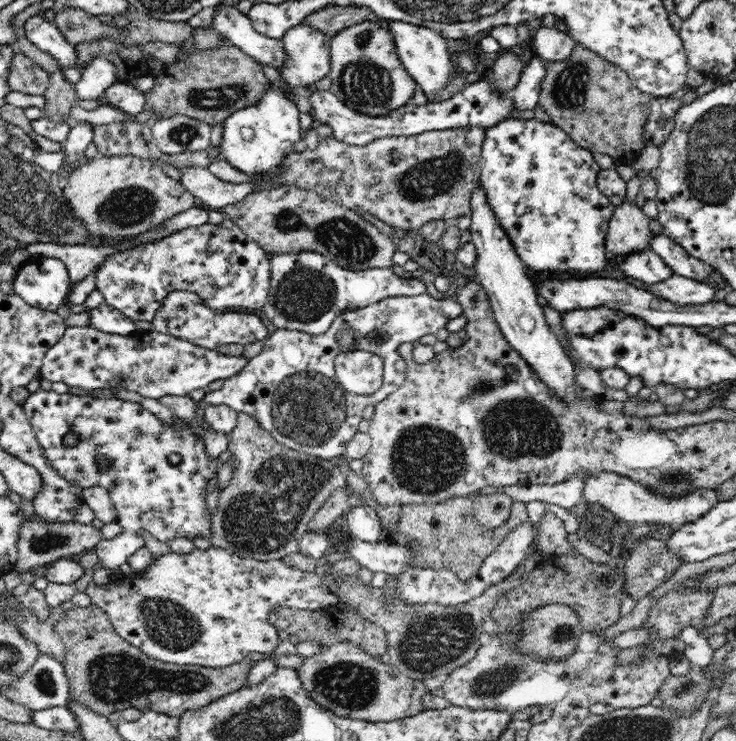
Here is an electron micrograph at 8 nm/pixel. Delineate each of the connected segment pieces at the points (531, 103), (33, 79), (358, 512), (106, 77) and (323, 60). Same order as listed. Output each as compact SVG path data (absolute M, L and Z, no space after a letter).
M533 55L530 62L524 66L522 76L510 97L515 110L533 110L539 105L542 80L546 77L547 62L537 55Z
M19 50L10 64L8 87L10 91L28 95L44 95L49 88L51 75Z
M354 499L350 512L345 514L345 523L351 534L360 541L378 543L384 529L374 509Z
M96 58L82 71L82 78L75 85L77 98L100 99L102 94L115 82L116 67L102 58Z
M304 23L290 28L281 39L286 51L280 77L290 89L310 87L331 70L331 38Z

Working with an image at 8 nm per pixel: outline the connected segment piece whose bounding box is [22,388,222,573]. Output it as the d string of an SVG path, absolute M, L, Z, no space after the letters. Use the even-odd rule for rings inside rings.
M38 389L30 394L22 405L40 446L44 449L50 465L64 477L70 486L78 484L82 489L101 486L109 492L110 500L117 510L117 523L123 528L120 535L112 540L102 540L94 549L102 567L115 571L126 563L140 548L145 547L144 540L139 536L140 528L150 533L156 540L167 543L172 538L194 538L210 540L212 536L212 513L206 507L204 490L209 478L222 466L218 458L209 461L206 456L206 445L200 437L196 437L191 425L182 427L164 424L155 414L142 407L140 403L125 401L114 397L102 399L92 395L59 394L55 391ZM74 432L80 437L78 446L64 446L63 436ZM106 458L112 462L106 470L98 470L96 460Z

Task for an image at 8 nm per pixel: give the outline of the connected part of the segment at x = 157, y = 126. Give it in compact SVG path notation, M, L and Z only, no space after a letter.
M182 115L166 116L151 122L150 126L156 146L166 154L203 151L210 146L213 126L201 120Z

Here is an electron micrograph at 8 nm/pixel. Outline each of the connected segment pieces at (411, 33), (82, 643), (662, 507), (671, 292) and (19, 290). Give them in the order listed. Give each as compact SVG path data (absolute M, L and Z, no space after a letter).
M388 20L385 23L393 37L399 60L406 73L412 77L424 95L433 100L452 82L455 64L448 51L447 39L430 28L408 24L400 20Z
M91 603L86 607L74 607L74 609L65 610L64 616L53 623L54 632L62 640L65 647L65 660L62 664L69 682L69 695L76 700L78 705L84 705L99 715L108 716L116 710L137 708L142 712L154 710L171 717L180 717L184 711L208 706L210 702L218 700L218 698L222 698L234 690L240 690L245 686L250 669L266 656L262 653L252 653L250 658L245 657L244 660L236 661L231 665L216 668L164 663L149 658L144 652L126 642L115 631L108 619L107 614L99 606Z
M597 471L596 474L589 474L582 490L582 500L589 505L598 504L609 514L614 514L623 522L636 522L636 524L656 524L679 527L699 520L712 508L717 506L718 493L716 489L699 488L689 495L677 497L664 497L656 495L648 487L628 477L608 472Z
M672 274L666 280L649 285L650 293L668 299L678 306L702 305L714 301L714 294L717 290L714 283L702 283L677 274Z
M30 256L16 270L14 292L32 307L56 312L69 293L72 279L61 260Z

